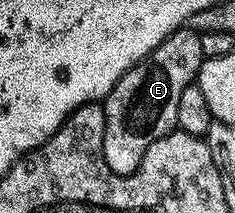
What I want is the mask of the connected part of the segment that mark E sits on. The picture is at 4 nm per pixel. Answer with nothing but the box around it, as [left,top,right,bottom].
[102,27,204,177]

